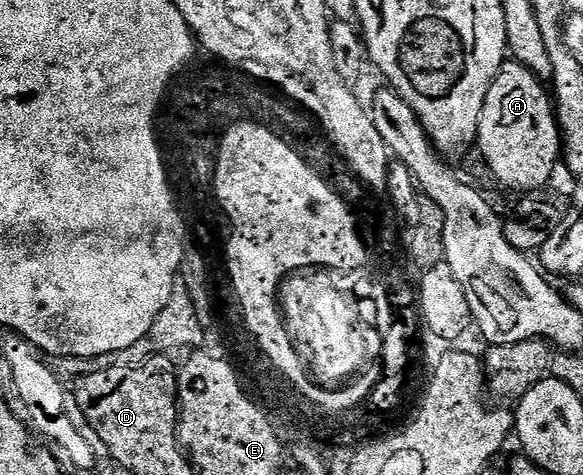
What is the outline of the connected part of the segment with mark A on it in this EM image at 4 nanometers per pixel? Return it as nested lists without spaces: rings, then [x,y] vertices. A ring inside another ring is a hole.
[[[514,59],[505,61],[502,70],[485,95],[485,107],[481,107],[477,146],[487,169],[507,189],[543,189],[555,173],[555,160],[561,157],[561,134],[555,120],[553,97],[546,86],[524,65]]]

